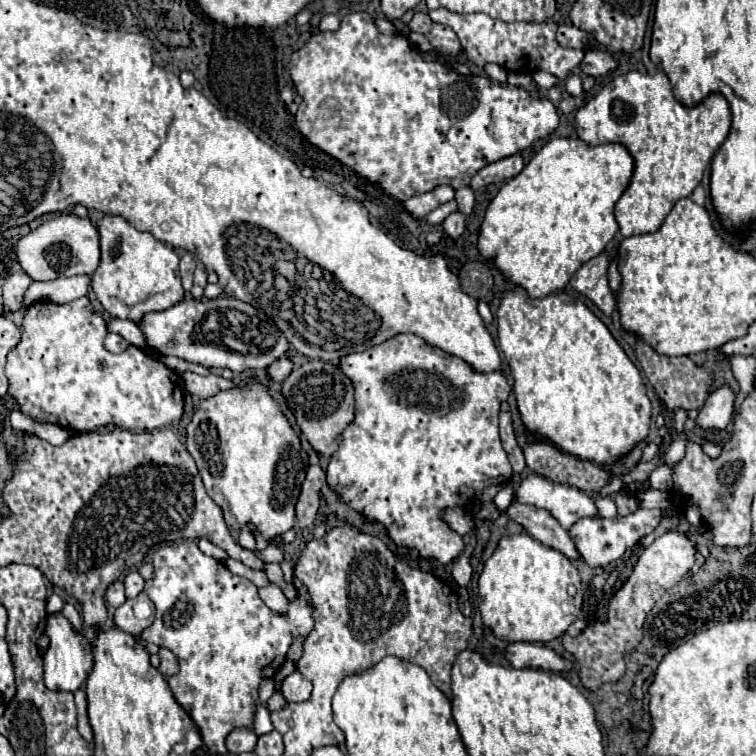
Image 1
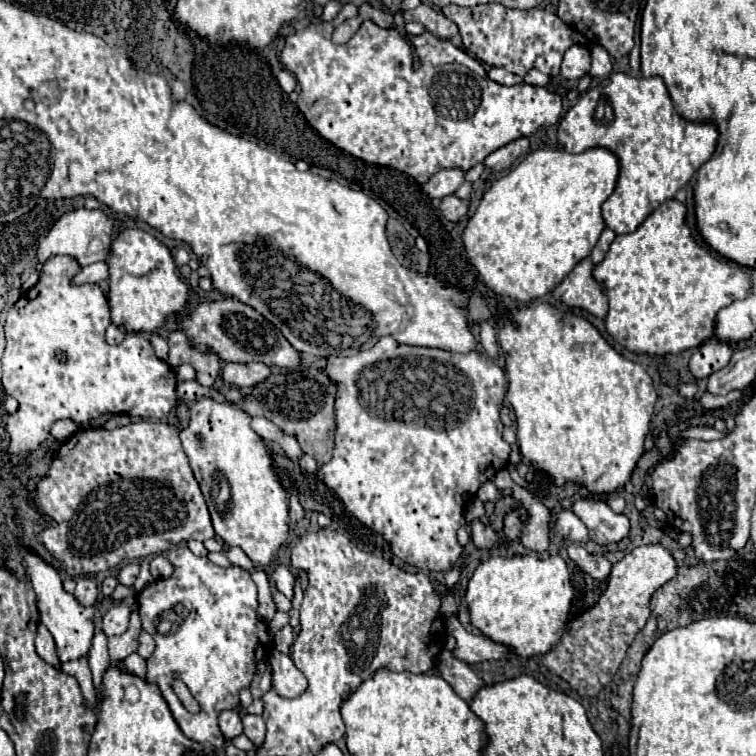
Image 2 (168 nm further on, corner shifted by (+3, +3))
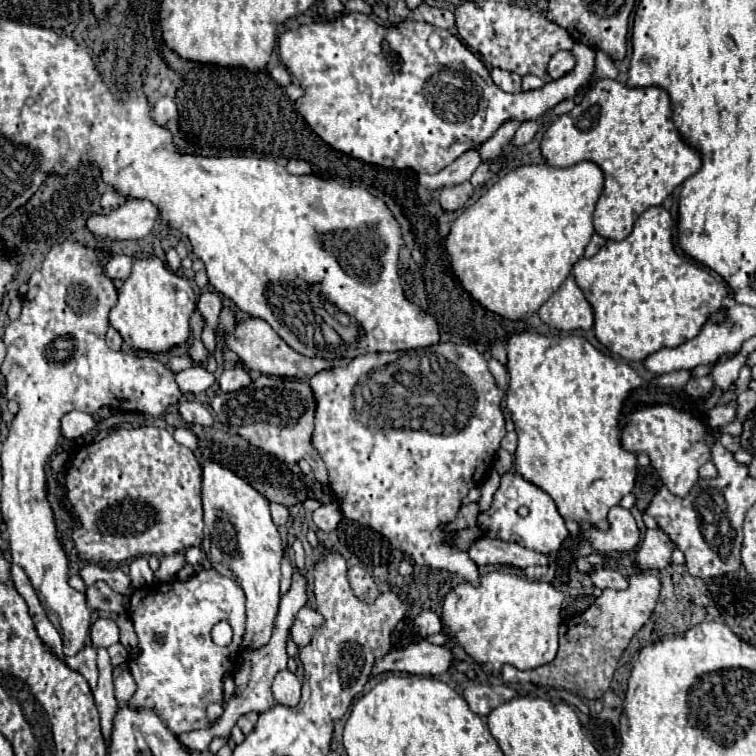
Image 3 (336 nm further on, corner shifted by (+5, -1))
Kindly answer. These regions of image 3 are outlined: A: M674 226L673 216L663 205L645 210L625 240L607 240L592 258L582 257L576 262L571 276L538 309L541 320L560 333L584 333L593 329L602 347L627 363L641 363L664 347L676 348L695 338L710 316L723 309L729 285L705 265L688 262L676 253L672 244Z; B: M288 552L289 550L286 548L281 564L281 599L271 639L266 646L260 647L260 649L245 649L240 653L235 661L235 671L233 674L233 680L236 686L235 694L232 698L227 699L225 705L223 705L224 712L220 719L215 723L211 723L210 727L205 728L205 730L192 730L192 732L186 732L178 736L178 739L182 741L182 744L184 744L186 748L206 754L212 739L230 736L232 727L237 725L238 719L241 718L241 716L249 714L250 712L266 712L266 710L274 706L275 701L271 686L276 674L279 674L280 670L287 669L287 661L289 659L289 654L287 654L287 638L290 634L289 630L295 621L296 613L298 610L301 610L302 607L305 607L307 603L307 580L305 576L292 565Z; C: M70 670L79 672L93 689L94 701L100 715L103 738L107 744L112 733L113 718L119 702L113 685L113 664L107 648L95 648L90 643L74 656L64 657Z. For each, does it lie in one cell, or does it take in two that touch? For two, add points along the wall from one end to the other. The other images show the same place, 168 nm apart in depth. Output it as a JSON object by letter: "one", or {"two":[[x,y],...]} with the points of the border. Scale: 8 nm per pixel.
{"A":{"two":[[573,274],[573,278],[593,310],[593,328]]},"B":{"two":[[295,569],[292,574],[291,585],[281,597]]},"C":{"two":[[97,649],[96,669],[98,674],[94,689]]}}

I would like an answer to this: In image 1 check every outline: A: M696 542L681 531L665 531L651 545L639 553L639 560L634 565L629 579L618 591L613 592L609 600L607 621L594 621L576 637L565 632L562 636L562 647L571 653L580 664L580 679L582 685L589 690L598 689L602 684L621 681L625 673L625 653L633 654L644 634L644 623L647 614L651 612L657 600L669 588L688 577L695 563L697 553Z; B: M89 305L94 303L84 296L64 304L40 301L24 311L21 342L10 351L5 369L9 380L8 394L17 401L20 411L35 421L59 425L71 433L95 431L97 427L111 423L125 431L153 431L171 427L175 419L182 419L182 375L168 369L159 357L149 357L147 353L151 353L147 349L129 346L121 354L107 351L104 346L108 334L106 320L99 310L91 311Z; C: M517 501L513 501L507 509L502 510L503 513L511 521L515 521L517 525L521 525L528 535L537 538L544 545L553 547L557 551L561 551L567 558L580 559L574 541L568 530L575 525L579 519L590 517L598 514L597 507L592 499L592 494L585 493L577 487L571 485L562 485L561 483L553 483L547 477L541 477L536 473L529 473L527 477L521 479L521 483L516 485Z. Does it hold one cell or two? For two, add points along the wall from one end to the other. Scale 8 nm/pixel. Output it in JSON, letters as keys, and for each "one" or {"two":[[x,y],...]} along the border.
{"A":"one","B":"one","C":{"two":[[517,500],[525,504],[545,508],[567,530]]}}

